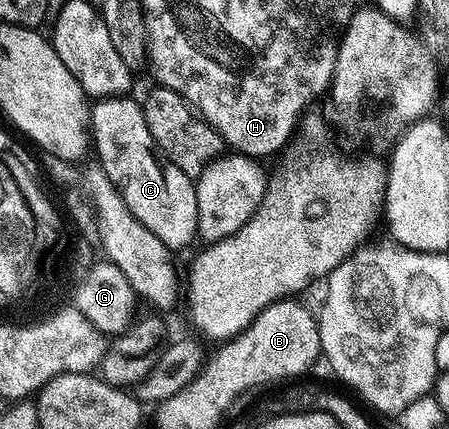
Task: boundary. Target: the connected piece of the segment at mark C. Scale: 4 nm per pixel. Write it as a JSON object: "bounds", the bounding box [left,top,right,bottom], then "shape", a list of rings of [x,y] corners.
{"bounds":[90,96,198,250],"shape":[[[110,96],[100,98],[90,108],[90,140],[94,145],[94,156],[98,159],[98,166],[110,178],[110,182],[126,202],[130,214],[150,230],[150,234],[157,236],[168,248],[179,250],[184,248],[198,233],[198,198],[193,177],[182,174],[178,166],[174,166],[160,155],[154,138],[150,134],[150,126],[146,126],[143,107],[136,104],[128,96]]]}

